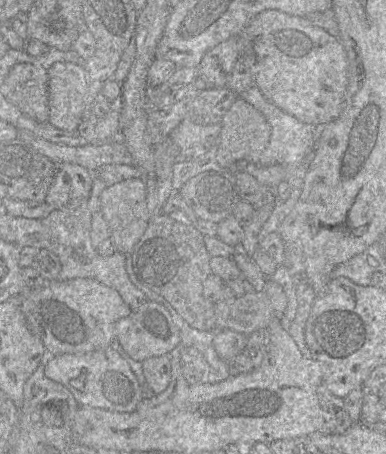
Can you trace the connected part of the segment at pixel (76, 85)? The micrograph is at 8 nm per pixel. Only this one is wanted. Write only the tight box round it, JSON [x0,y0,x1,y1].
[48,62,88,132]

